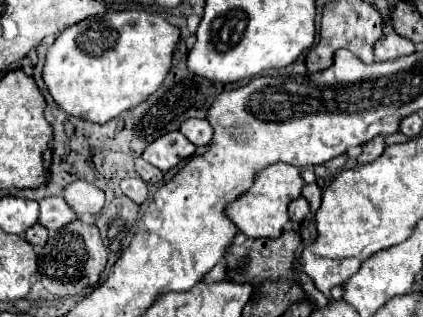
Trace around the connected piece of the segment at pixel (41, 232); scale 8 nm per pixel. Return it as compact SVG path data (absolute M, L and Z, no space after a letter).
M35 224L31 226L27 232L25 232L25 238L27 242L31 242L33 246L43 246L47 242L47 228L41 226L41 224Z

